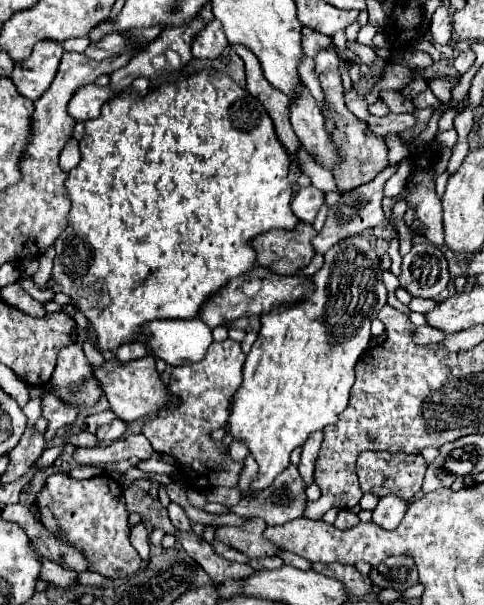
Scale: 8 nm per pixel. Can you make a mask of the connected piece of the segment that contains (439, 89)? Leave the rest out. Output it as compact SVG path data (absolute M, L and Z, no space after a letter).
M434 79L434 81L430 81L432 93L434 93L442 103L448 103L448 101L452 99L452 89L455 86L456 84L450 83L450 81L446 81L446 79Z

